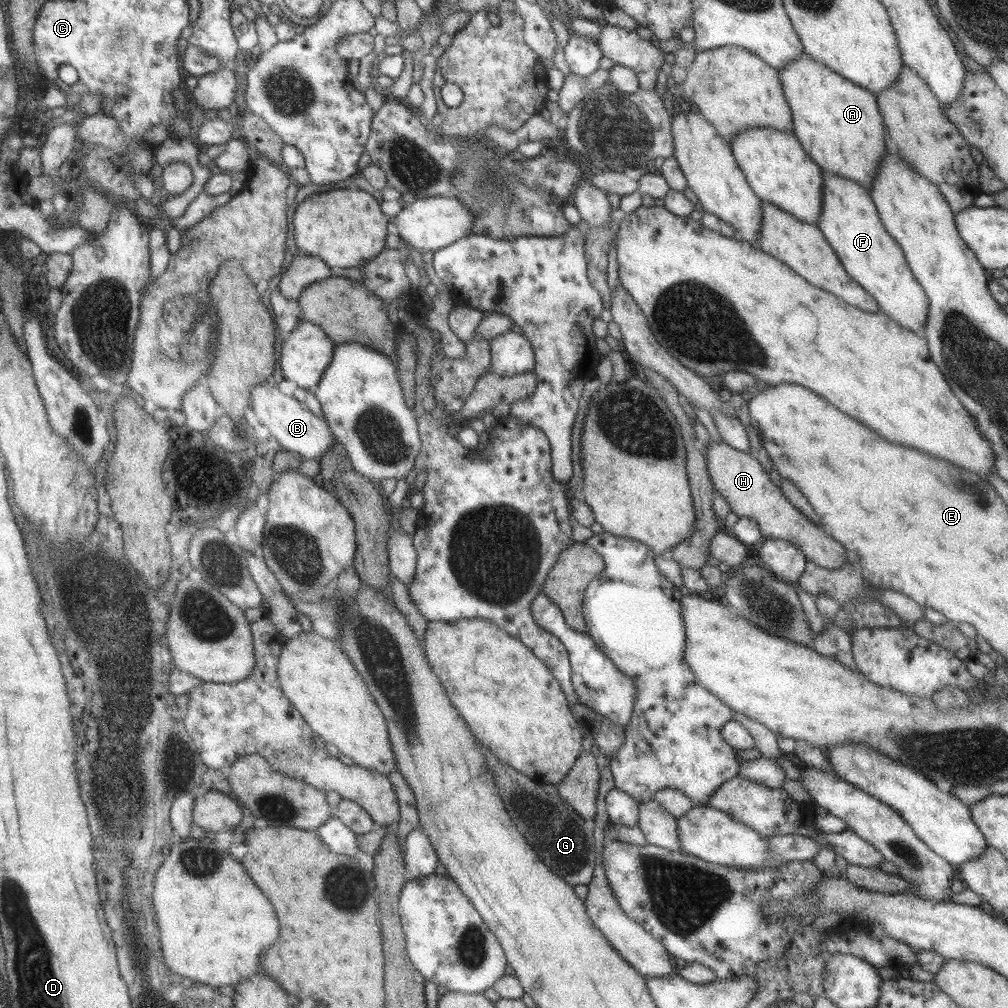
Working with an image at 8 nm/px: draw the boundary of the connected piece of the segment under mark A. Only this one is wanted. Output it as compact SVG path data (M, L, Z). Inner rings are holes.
M804 53L776 71L791 110L792 131L802 149L823 171L853 180L868 190L874 170L886 153L876 95Z

